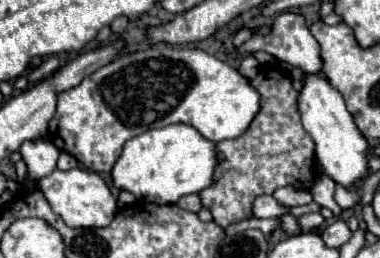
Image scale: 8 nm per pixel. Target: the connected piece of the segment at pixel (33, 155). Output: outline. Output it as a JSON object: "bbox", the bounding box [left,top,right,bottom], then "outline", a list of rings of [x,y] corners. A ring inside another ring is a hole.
{"bbox":[21,140,59,180],"outline":[[[29,140],[21,146],[23,162],[27,164],[27,174],[31,180],[41,180],[51,174],[57,166],[59,150],[51,142],[43,140]]]}

